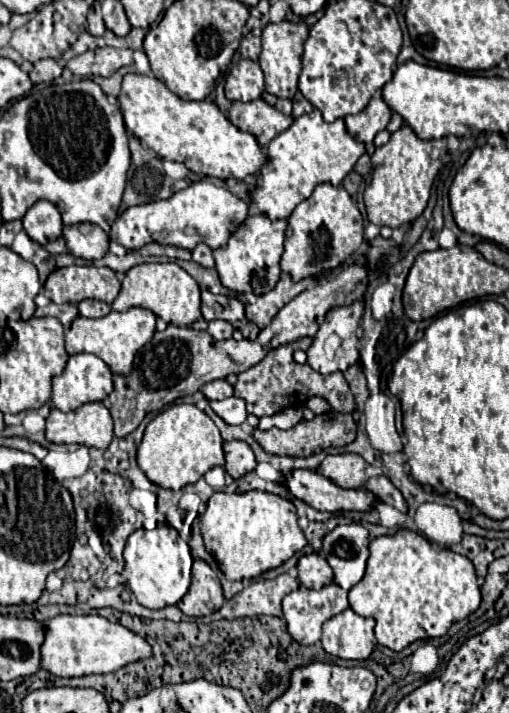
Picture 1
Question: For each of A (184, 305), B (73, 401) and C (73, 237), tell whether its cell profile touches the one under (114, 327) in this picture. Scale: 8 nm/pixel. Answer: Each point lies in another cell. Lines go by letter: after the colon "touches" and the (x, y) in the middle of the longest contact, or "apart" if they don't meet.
A: touches (134, 307)
B: touches (98, 356)
C: apart

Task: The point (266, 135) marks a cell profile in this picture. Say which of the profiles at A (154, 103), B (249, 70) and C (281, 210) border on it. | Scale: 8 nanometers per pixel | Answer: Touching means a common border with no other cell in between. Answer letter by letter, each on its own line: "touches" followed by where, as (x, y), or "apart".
A: touches (245, 131)
B: touches (247, 101)
C: touches (279, 133)

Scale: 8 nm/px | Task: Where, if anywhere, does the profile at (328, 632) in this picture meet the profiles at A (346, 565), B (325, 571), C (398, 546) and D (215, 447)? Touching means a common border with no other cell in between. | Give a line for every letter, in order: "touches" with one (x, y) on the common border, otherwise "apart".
A: apart
B: apart
C: touches (369, 617)
D: apart

